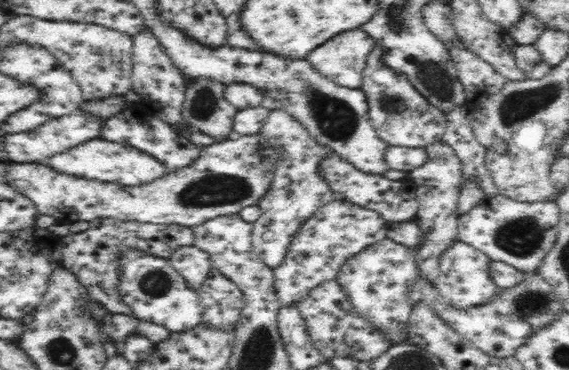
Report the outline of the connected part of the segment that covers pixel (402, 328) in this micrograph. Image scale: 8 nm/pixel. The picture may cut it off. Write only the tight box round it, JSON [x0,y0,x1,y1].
[336,237,420,345]

